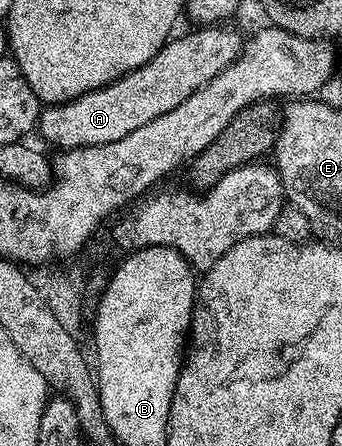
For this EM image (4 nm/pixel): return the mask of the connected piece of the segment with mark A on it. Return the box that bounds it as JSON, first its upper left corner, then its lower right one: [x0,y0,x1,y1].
[37,24,244,150]

